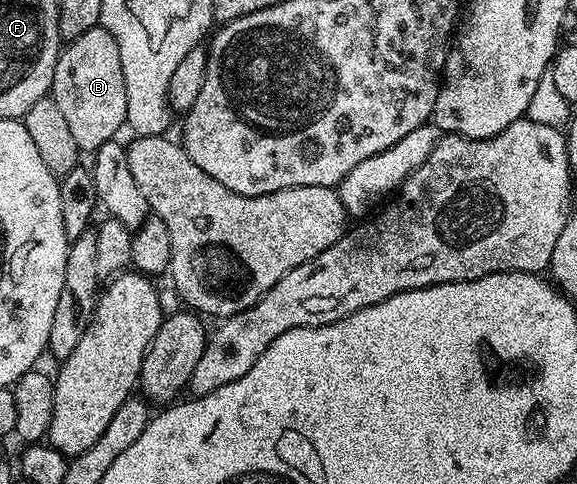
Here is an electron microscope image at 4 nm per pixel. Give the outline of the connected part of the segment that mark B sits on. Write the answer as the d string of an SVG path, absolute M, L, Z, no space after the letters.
M99 26L92 30L87 30L84 34L80 34L80 38L69 41L58 54L58 61L56 62L56 70L54 71L50 90L56 106L60 106L60 111L64 113L64 119L68 121L68 131L72 133L72 138L76 138L76 146L79 150L83 153L93 154L98 151L100 146L104 146L104 142L115 139L119 135L117 132L123 131L126 122L126 111L128 110L128 94L124 86L124 70L120 66L120 50L116 50L116 38L112 38L112 34L108 34L106 28Z

